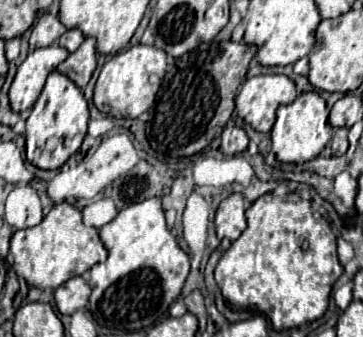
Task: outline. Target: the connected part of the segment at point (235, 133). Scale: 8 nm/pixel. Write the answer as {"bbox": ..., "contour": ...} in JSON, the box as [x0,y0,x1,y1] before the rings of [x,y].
{"bbox":[222,127,248,155],"contour":[[[232,127],[232,129],[224,129],[222,133],[222,153],[224,155],[238,155],[248,147],[248,135],[244,133],[244,129],[240,127]]]}

